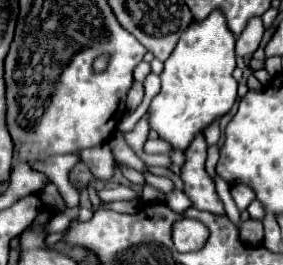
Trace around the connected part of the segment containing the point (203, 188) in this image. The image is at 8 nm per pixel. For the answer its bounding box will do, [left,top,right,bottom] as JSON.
[182,136,224,216]

